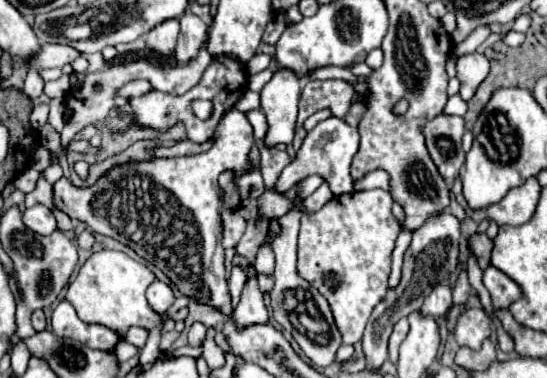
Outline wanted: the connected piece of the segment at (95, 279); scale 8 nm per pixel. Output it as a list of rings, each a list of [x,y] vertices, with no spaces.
[[[98,250],[94,252],[84,266],[80,268],[78,276],[70,282],[66,290],[66,300],[76,308],[78,316],[88,324],[102,324],[114,330],[120,340],[132,326],[142,326],[146,330],[156,328],[164,316],[152,310],[146,300],[146,288],[156,280],[154,272],[148,270],[144,264],[136,262],[124,252],[116,250]]]

